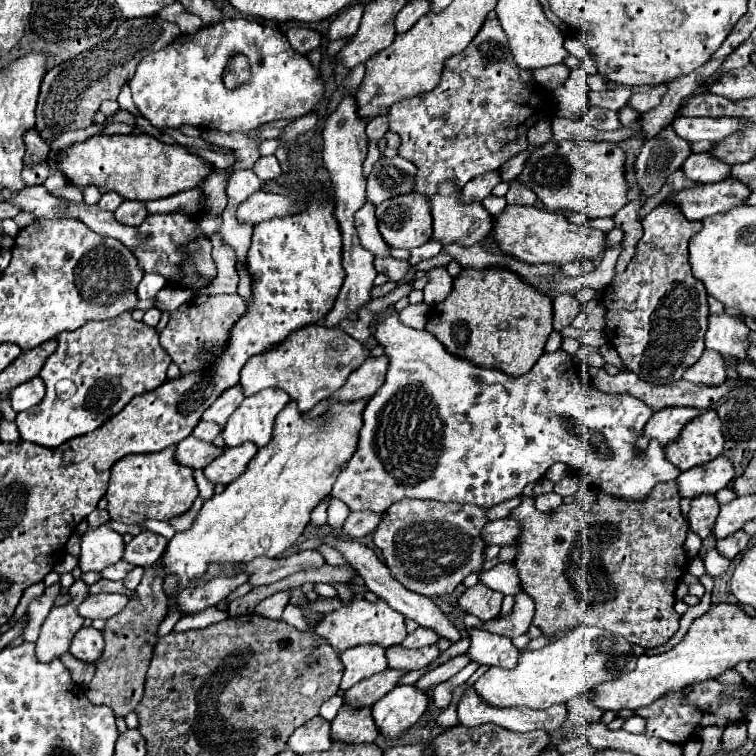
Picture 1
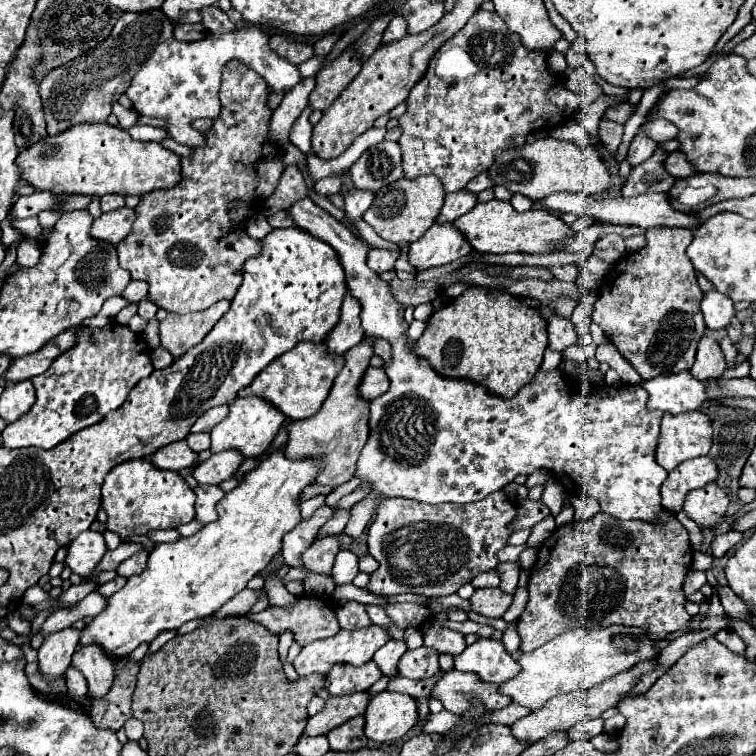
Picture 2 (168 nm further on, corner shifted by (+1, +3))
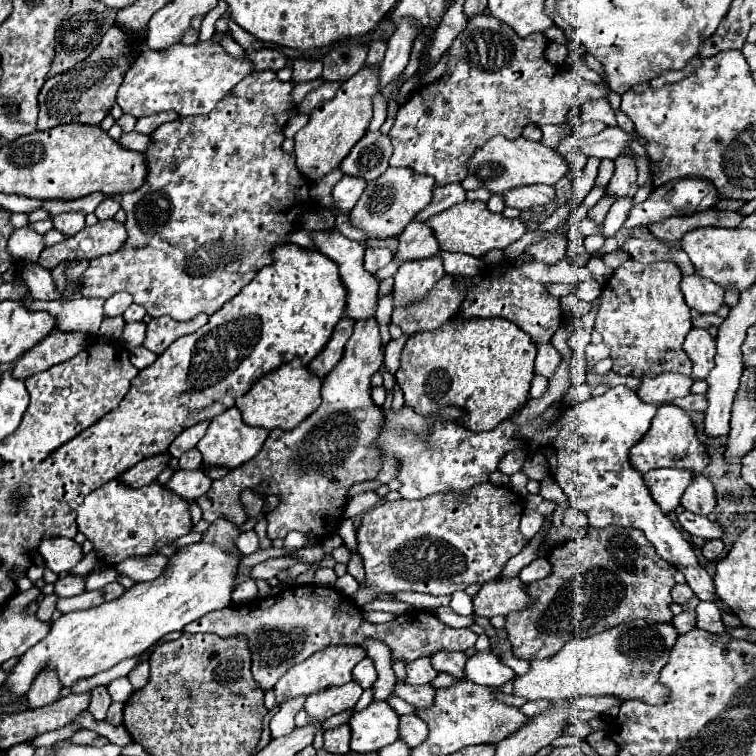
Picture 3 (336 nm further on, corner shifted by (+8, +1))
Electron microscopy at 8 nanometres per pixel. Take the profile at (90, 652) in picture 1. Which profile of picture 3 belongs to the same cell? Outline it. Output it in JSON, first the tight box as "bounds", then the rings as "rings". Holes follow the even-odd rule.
{"bounds":[88,686,112,720],"rings":[[[106,686],[92,688],[92,700],[90,700],[88,712],[94,716],[94,720],[106,720],[106,712],[108,712],[110,704],[112,704],[112,700],[110,700]]]}

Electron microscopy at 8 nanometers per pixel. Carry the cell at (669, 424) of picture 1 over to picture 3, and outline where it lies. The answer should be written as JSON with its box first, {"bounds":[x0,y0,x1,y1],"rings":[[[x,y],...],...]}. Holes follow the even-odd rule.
{"bounds":[638,372,692,404],"rings":[[[676,372],[668,374],[658,374],[656,378],[642,378],[642,386],[638,390],[638,396],[642,402],[650,404],[666,404],[674,398],[682,398],[690,394],[692,378]]]}

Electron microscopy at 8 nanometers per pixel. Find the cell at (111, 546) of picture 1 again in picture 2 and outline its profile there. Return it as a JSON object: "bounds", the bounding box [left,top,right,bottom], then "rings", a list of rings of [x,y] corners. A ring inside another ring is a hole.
{"bounds":[65,530,107,578],"rings":[[[87,530],[69,544],[69,554],[65,564],[73,570],[73,574],[79,574],[83,578],[95,570],[95,566],[99,564],[105,552],[107,552],[107,544],[103,534]]]}

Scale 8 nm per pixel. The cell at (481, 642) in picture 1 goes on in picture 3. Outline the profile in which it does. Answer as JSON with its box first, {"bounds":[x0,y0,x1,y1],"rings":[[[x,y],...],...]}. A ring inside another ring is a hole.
{"bounds":[466,652,516,688],"rings":[[[478,652],[466,662],[466,678],[474,684],[482,686],[494,686],[500,688],[508,680],[512,680],[516,674],[512,668],[508,668],[496,654],[492,652]]]}

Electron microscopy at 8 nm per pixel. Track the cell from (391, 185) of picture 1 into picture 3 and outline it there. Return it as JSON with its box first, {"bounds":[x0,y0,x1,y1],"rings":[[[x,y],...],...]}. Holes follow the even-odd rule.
{"bounds":[340,132,392,180],"rings":[[[366,132],[342,160],[340,170],[344,174],[360,176],[364,180],[376,180],[386,172],[392,156],[390,138],[382,132]]]}

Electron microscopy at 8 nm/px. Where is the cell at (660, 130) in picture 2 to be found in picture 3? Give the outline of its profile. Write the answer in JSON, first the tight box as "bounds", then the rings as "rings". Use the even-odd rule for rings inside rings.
{"bounds":[554,128,630,160],"rings":[[[606,128],[596,136],[590,138],[566,138],[560,142],[554,150],[558,154],[568,154],[568,152],[580,152],[584,156],[596,156],[600,160],[610,158],[614,160],[622,148],[626,148],[630,142],[630,136],[622,128]]]}

